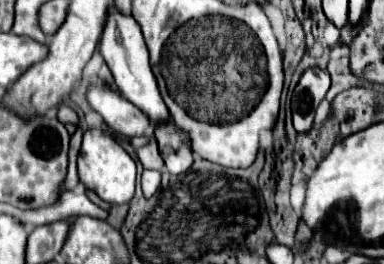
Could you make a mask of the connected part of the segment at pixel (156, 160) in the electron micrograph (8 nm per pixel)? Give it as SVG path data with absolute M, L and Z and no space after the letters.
M154 137L150 139L150 145L138 149L138 159L144 165L144 169L158 169L160 171L164 167L164 161L162 161L162 157L158 153L158 147L156 147Z

